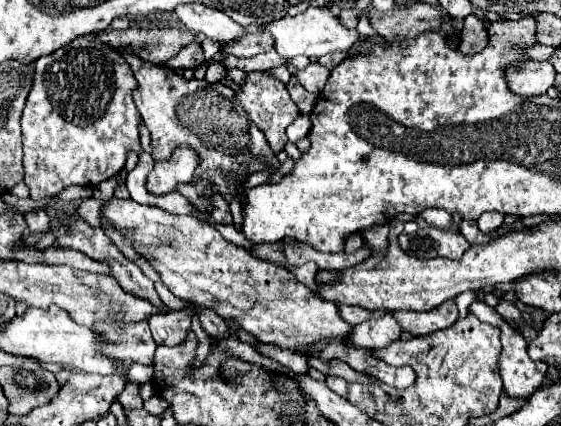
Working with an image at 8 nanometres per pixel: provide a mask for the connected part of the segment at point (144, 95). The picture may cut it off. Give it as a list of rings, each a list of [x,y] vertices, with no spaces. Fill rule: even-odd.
[[[122,52],[126,62],[130,64],[134,78],[138,80],[138,90],[134,92],[134,104],[150,130],[152,138],[152,158],[154,160],[168,160],[172,152],[180,146],[190,148],[198,154],[200,162],[194,172],[194,182],[200,178],[200,194],[184,194],[194,206],[204,212],[210,212],[212,196],[220,194],[226,202],[238,198],[240,204],[246,204],[246,194],[240,190],[240,180],[230,178],[230,172],[242,178],[250,176],[248,164],[258,156],[264,156],[270,168],[280,168],[276,154],[266,146],[266,138],[262,132],[250,122],[246,110],[236,100],[236,94],[230,86],[222,82],[206,82],[206,80],[184,80],[178,72],[166,70],[162,64],[142,62],[136,54]],[[194,94],[194,98],[186,98]]]

